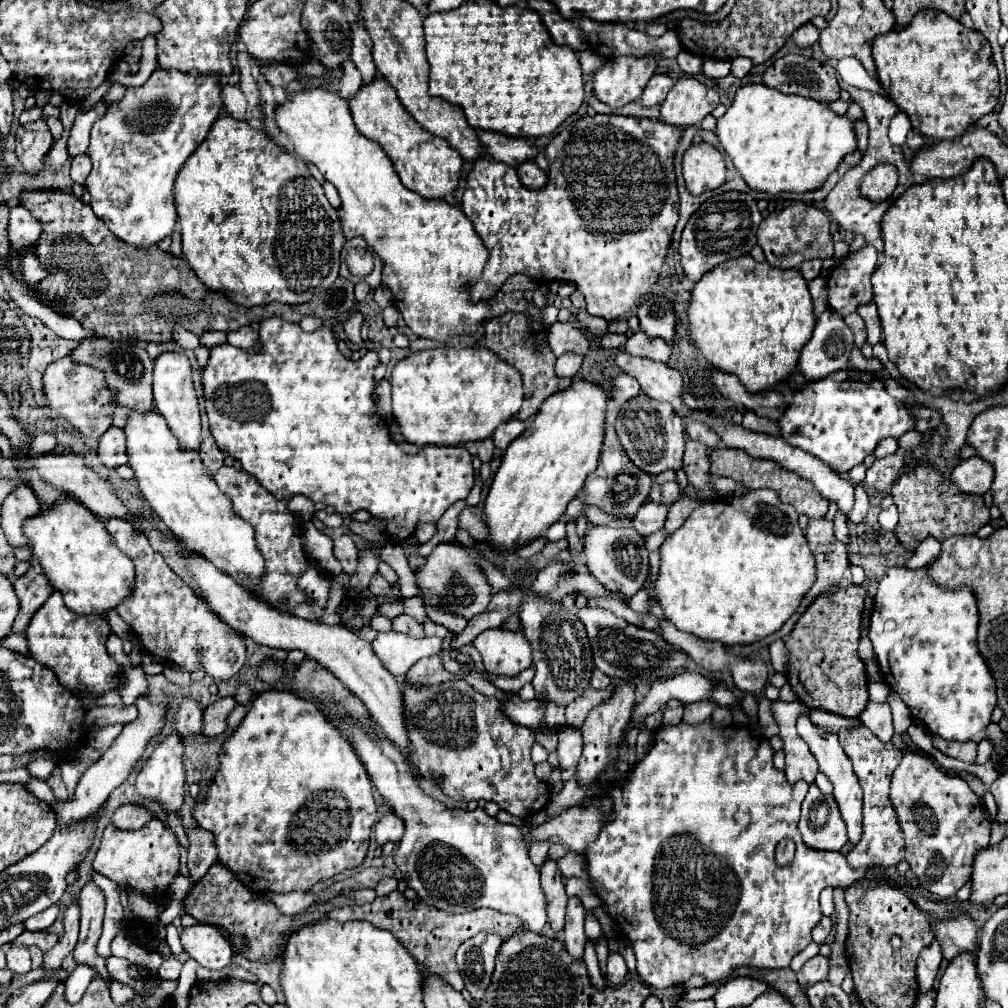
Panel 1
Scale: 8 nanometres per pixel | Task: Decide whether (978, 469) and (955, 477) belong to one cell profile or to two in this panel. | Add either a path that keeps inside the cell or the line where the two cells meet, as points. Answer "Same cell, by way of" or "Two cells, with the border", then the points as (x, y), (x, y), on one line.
Same cell, by way of (966, 469)

